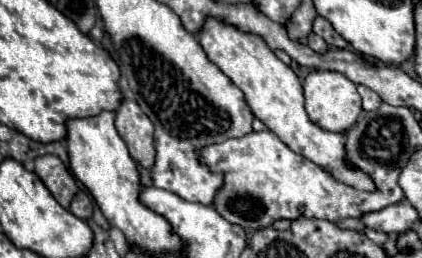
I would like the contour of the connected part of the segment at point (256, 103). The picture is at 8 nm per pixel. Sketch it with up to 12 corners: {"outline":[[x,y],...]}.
{"outline":[[207,17],[207,57],[289,149],[363,191],[345,135],[313,125],[299,77],[253,33]]}

